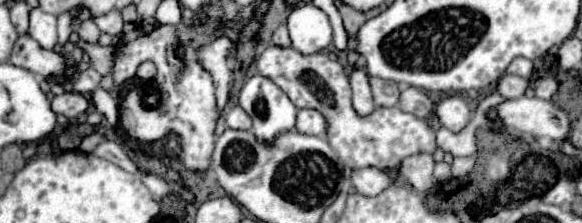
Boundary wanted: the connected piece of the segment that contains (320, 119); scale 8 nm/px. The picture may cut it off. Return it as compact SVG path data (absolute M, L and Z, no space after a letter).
M299 109L299 113L297 113L297 131L307 133L307 135L325 137L325 133L327 133L325 117L319 111L313 111L313 109Z

